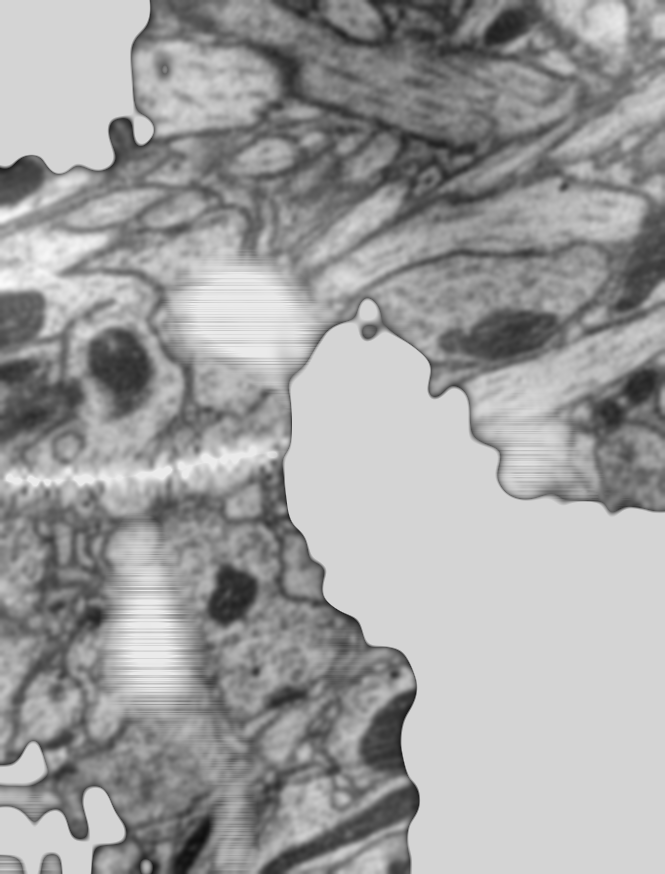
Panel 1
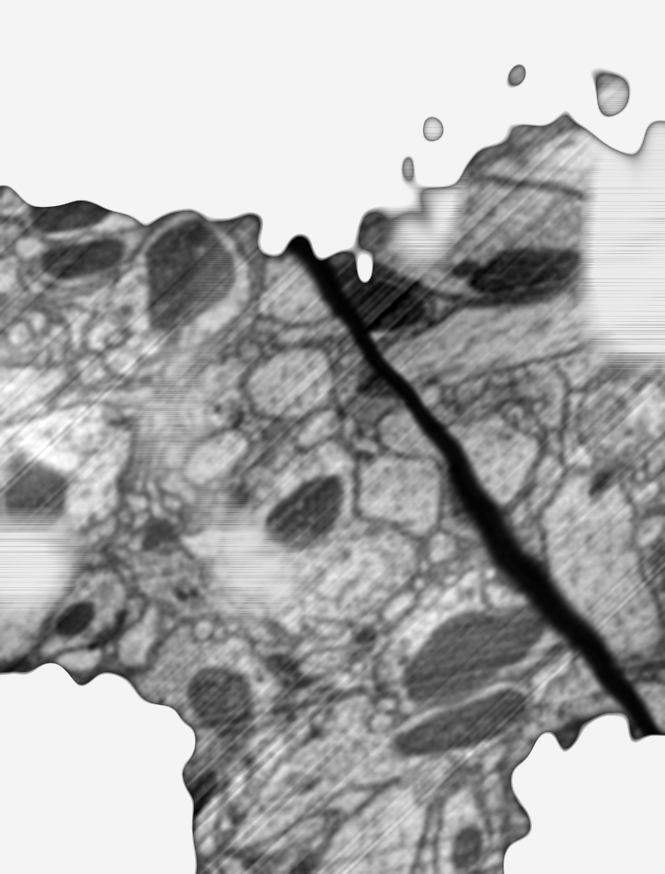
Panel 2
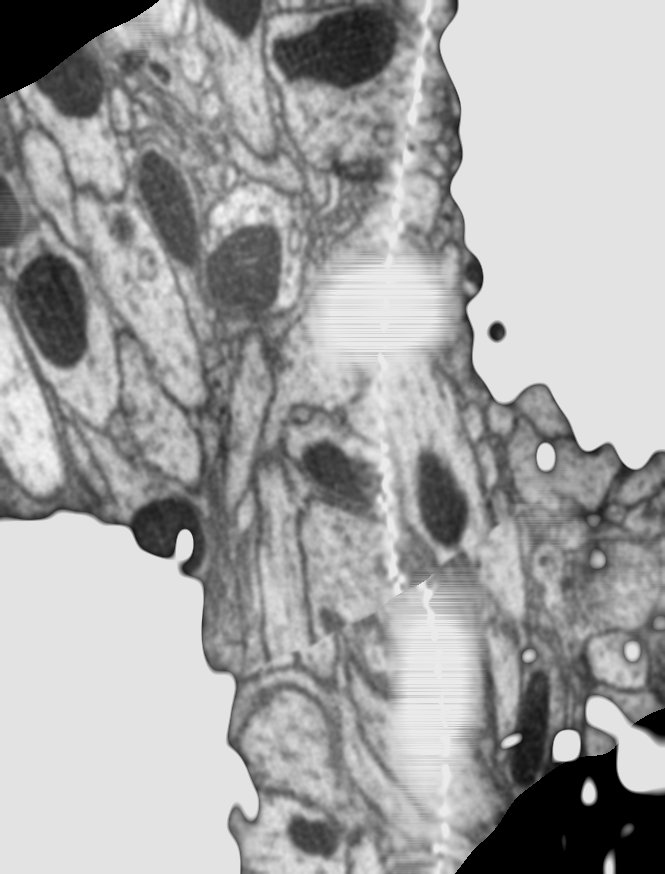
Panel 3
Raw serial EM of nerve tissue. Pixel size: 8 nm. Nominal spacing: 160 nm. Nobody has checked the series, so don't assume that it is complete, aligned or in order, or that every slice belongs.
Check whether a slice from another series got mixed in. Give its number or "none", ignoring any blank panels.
none

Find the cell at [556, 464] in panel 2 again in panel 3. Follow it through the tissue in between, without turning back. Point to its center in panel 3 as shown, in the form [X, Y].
[649, 472]

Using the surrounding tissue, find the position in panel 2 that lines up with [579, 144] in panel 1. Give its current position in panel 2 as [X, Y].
[610, 81]

